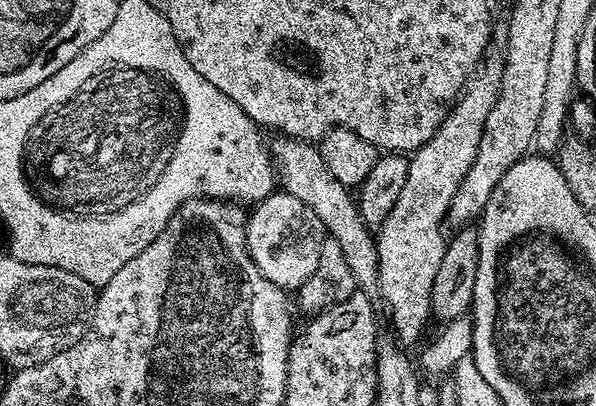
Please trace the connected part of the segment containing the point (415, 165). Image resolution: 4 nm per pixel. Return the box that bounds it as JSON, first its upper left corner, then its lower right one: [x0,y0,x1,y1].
[376,55,503,345]

